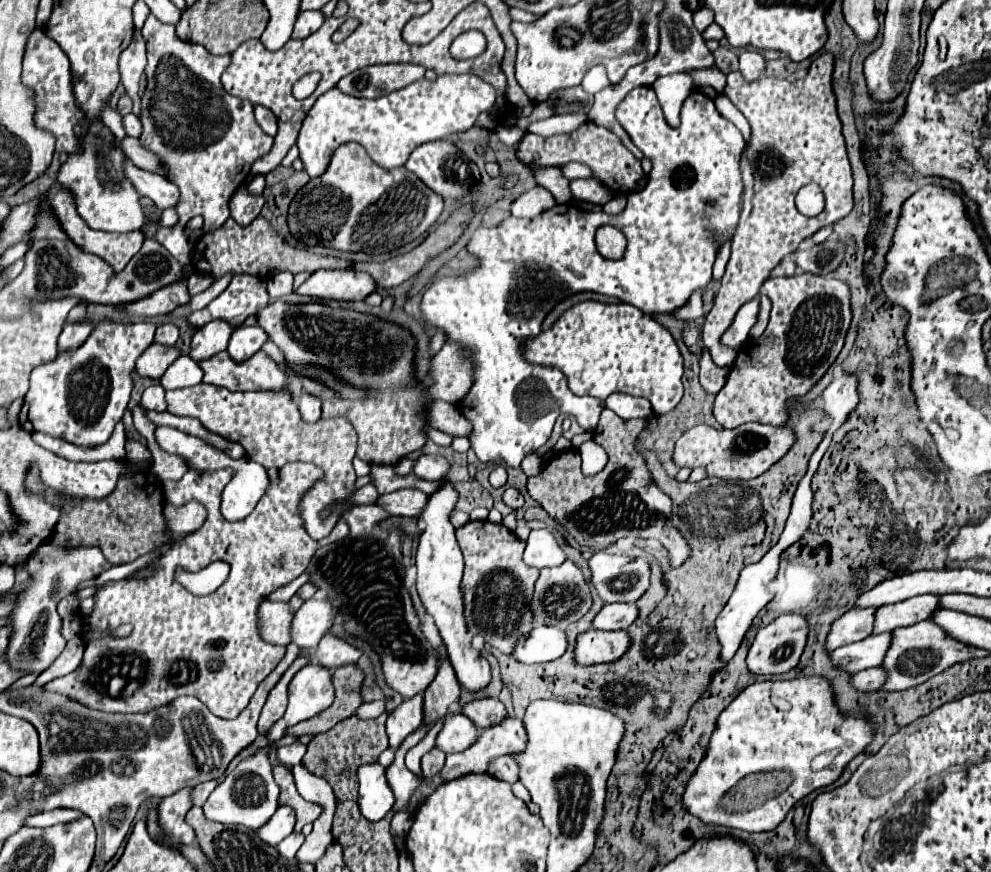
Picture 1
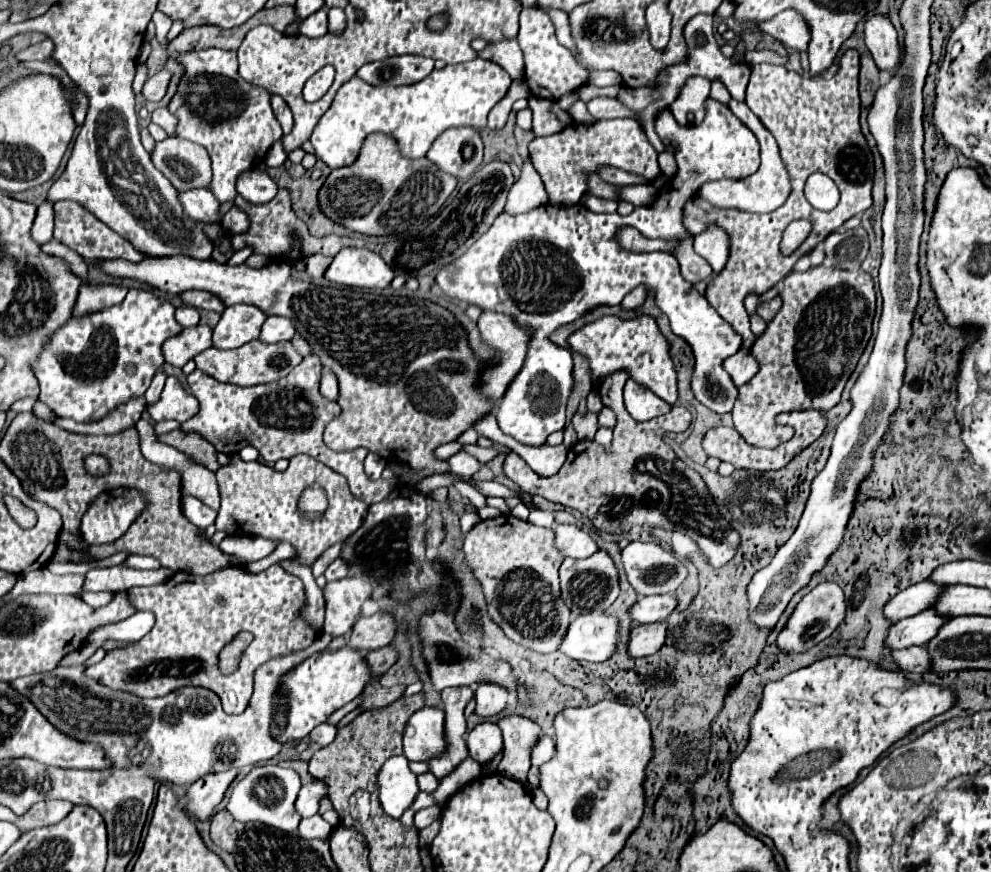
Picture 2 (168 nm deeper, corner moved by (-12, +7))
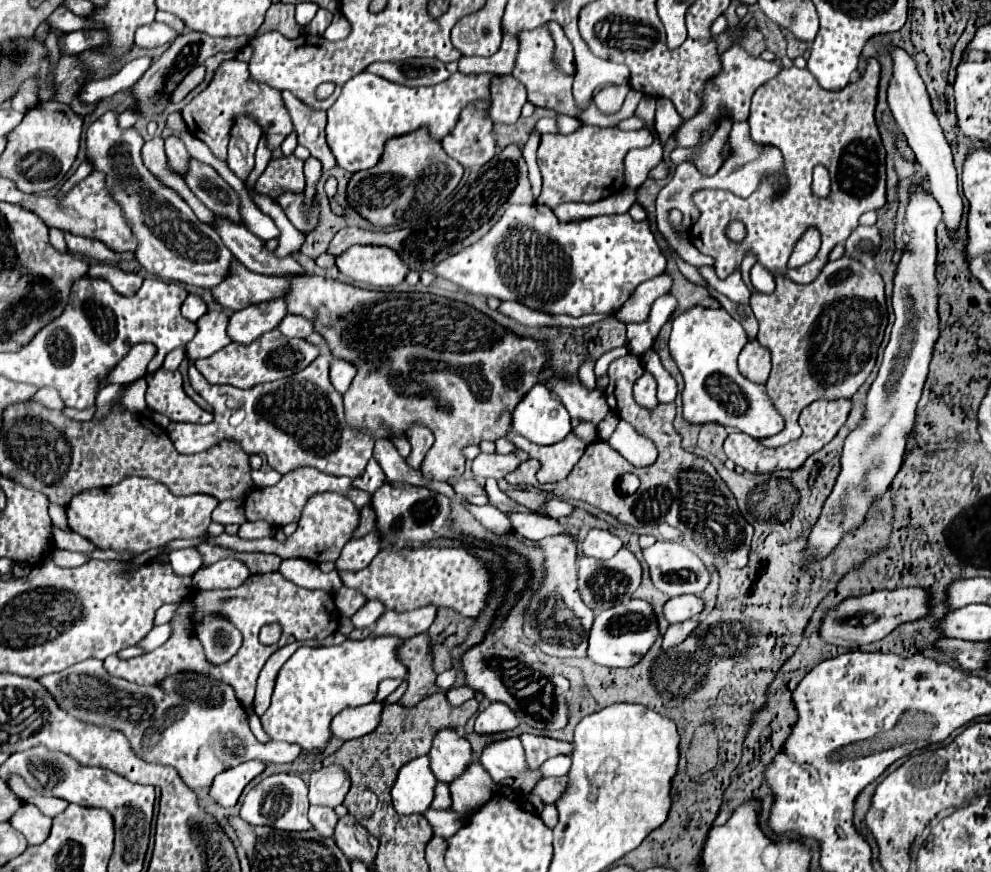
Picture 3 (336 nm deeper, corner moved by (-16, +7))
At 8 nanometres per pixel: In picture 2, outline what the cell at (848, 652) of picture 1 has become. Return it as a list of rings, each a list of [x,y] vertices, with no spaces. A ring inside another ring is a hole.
[[[920,612],[916,616],[904,618],[888,628],[886,634],[886,648],[888,650],[900,650],[900,648],[910,648],[916,644],[926,644],[930,638],[936,636],[938,628],[946,622],[944,616],[938,616],[936,612]]]

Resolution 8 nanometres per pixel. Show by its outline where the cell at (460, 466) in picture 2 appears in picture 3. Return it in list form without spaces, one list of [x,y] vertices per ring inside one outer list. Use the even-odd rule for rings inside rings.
[[[480,454],[474,462],[472,462],[472,470],[474,470],[474,476],[482,476],[482,478],[504,478],[508,472],[516,470],[520,466],[520,458],[510,454],[510,456],[504,456],[504,454]]]

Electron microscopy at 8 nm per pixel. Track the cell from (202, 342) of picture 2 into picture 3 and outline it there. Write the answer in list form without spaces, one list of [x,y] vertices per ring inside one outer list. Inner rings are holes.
[[[212,310],[206,312],[196,324],[198,324],[198,334],[194,340],[186,346],[188,358],[198,360],[214,354],[216,350],[228,346],[232,340],[228,340],[228,314],[224,310]]]

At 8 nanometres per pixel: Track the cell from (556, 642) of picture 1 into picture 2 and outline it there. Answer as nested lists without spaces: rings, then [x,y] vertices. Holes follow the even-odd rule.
[[[600,612],[584,614],[572,620],[558,652],[574,660],[602,662],[608,660],[616,648],[618,620]]]

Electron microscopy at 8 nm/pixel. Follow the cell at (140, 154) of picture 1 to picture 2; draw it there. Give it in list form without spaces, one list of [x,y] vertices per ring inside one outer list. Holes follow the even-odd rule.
[[[168,136],[166,140],[156,142],[150,156],[152,164],[170,180],[176,190],[208,188],[212,170],[206,148],[176,136]]]

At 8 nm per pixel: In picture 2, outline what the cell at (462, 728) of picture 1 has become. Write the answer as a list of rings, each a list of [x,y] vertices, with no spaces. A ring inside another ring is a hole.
[[[480,722],[466,732],[466,746],[470,756],[484,766],[504,748],[502,732],[492,722]]]

